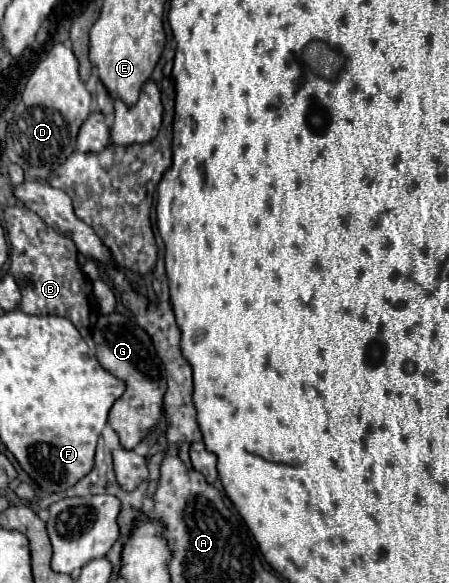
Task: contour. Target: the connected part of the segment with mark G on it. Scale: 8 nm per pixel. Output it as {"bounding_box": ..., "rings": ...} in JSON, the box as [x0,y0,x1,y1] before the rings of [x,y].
{"bounding_box":[93,312,167,450],"rings":[[[117,312],[109,316],[99,316],[97,326],[93,330],[93,340],[97,344],[97,360],[101,362],[101,366],[115,378],[123,380],[127,386],[123,396],[113,404],[109,412],[109,424],[117,432],[121,446],[125,450],[133,450],[159,424],[159,418],[163,412],[163,396],[167,392],[165,368],[147,332],[139,328],[137,322],[129,316],[123,316]]]}

